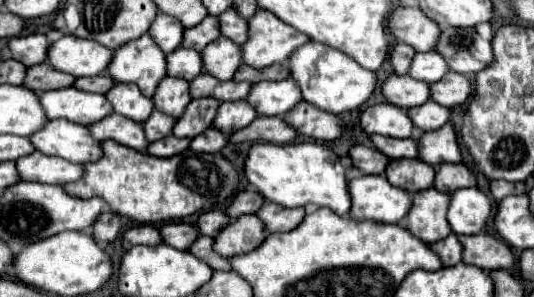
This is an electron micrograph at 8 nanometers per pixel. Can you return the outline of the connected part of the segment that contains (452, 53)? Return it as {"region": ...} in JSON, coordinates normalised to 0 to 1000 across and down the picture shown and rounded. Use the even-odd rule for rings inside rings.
{"region":[[[828,94],[824,135],[813,162],[846,242],[884,263],[921,209],[921,155],[903,135],[884,94]]]}

